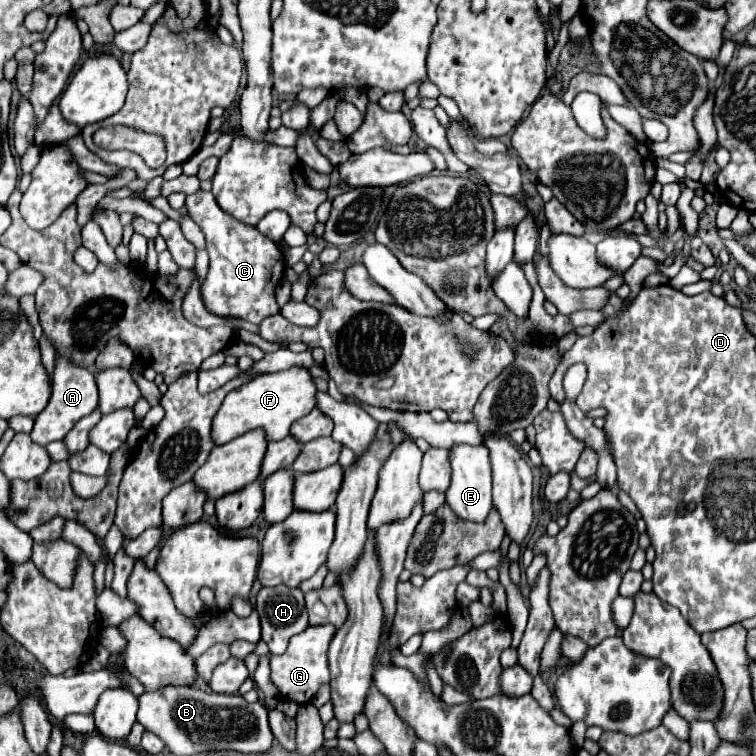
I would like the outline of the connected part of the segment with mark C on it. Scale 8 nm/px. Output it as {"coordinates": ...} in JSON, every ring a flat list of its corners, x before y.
{"coordinates":[[196,192,186,198,190,218,206,236,210,268,202,284,202,302,216,316,234,316,260,324,266,316,280,310,276,302,276,286,284,278,284,256,276,242,264,238,254,226,246,226,224,214,210,192]]}

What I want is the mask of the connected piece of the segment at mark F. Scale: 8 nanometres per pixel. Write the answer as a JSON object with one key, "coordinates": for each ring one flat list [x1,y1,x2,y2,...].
{"coordinates":[[292,366,274,374,260,374,250,382,242,384,240,388,232,390,224,398,212,422,212,438,218,444,226,444,228,440,234,440,240,434,262,426,266,430,268,440,282,440,290,434,292,422,300,420,316,406,316,394,318,388,314,384,314,376,304,370,304,366]]}

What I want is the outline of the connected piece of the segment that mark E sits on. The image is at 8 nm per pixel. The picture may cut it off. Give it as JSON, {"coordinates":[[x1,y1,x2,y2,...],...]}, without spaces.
{"coordinates":[[454,446,450,450,452,484,446,492,446,502,458,518,468,522,484,522,492,510,492,466,486,446]]}

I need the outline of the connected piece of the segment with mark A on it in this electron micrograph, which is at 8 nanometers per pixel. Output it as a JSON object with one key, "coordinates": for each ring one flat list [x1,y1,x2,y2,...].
{"coordinates":[[56,358,56,370,52,378,52,396,48,406,38,414,30,436,40,446,46,446,54,440,62,440,80,418,92,414,92,410,96,408,98,408,98,388,96,388,94,374,88,372,86,368,78,368,70,364,66,358]]}

